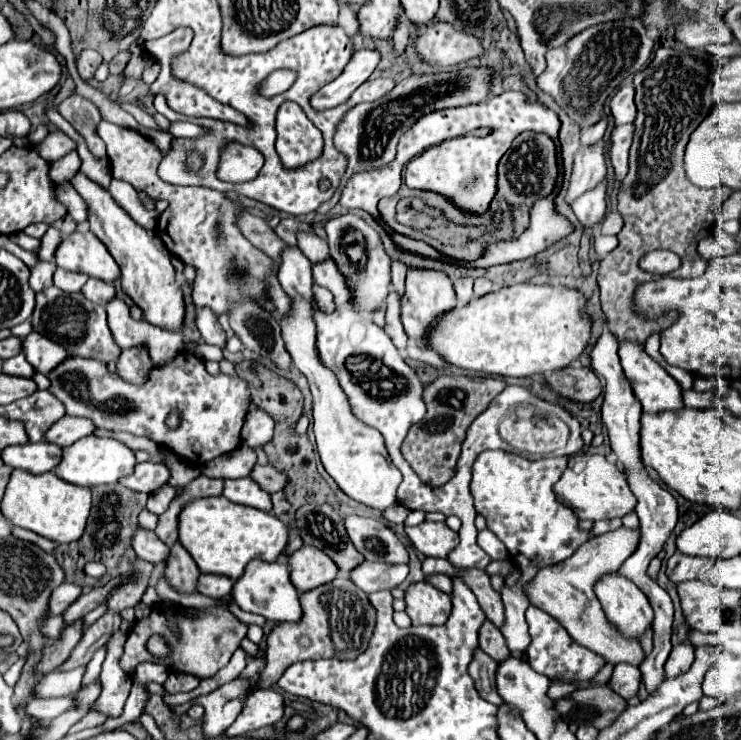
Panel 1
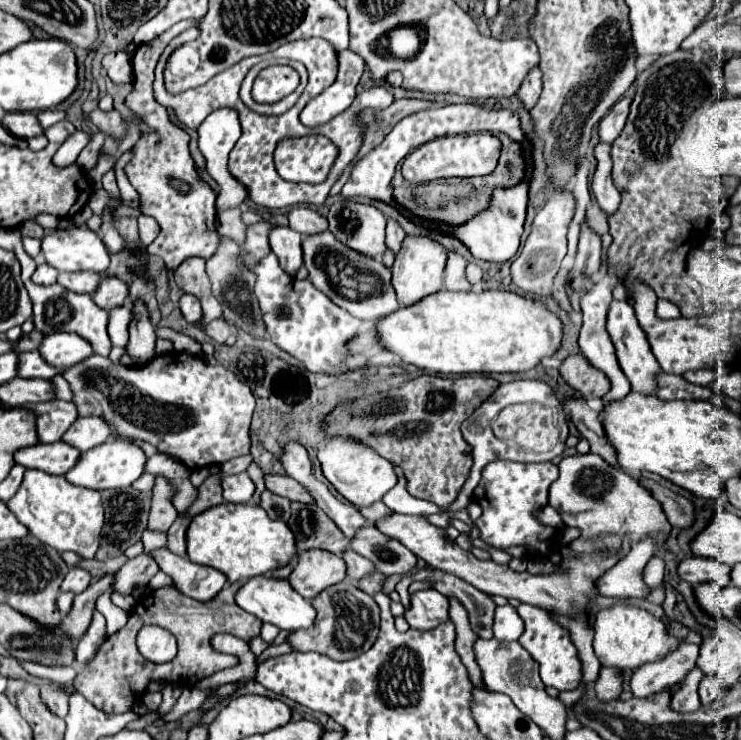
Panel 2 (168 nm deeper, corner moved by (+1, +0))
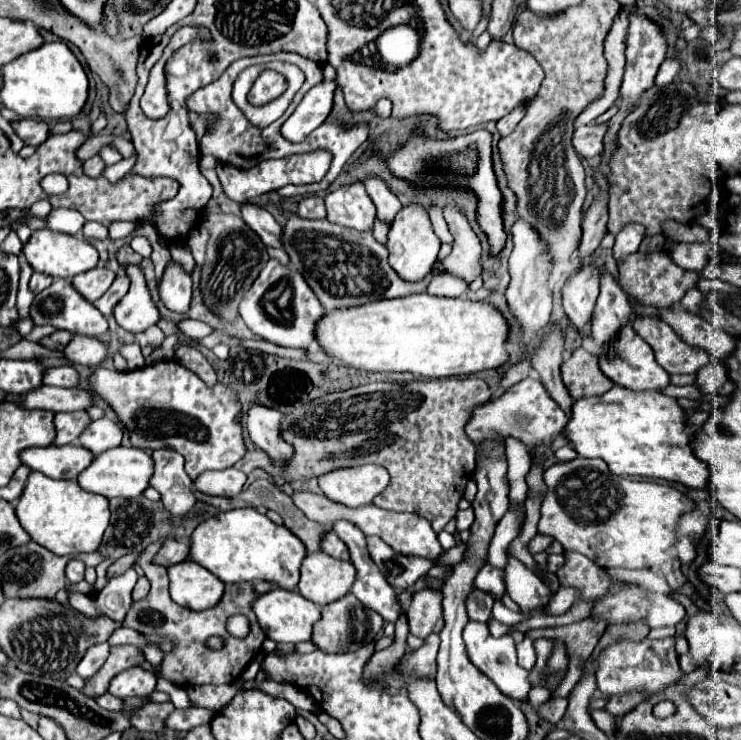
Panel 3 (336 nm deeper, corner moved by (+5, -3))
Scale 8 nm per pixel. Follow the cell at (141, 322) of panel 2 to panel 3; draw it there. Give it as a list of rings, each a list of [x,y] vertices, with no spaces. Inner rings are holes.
[[[123,265],[127,277],[131,279],[131,287],[127,295],[115,307],[115,321],[121,329],[129,333],[141,333],[147,327],[155,325],[159,319],[159,311],[151,301],[143,271],[139,265]]]

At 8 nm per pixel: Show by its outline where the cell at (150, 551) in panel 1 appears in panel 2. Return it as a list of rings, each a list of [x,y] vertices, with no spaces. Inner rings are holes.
[[[167,548],[153,550],[151,556],[157,560],[159,568],[167,576],[171,576],[175,588],[181,594],[185,594],[197,602],[211,600],[227,582],[225,574],[221,574],[219,570],[195,564],[189,558],[181,558],[177,554],[173,554]]]

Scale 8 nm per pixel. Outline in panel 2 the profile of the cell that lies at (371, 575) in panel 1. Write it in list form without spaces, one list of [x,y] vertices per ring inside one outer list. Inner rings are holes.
[[[351,546],[345,550],[345,554],[341,554],[341,558],[343,558],[345,564],[347,564],[347,576],[349,576],[351,580],[355,580],[355,582],[375,570],[375,568],[373,568],[373,562],[369,562],[369,560],[363,558],[363,556],[359,556]]]

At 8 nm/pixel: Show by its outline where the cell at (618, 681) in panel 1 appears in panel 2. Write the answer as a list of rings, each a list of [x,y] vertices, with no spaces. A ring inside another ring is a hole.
[[[603,668],[595,682],[597,700],[615,700],[621,694],[621,672],[613,672],[613,668]]]

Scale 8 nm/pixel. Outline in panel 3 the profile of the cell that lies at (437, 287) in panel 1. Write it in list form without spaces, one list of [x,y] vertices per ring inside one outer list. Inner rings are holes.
[[[409,205],[409,207],[403,207],[401,213],[397,213],[397,217],[395,217],[395,221],[389,229],[387,249],[389,249],[389,265],[395,269],[395,273],[403,281],[419,283],[421,279],[425,279],[431,273],[433,263],[437,261],[437,255],[439,255],[439,249],[441,249],[441,241],[433,233],[429,215],[423,207]]]

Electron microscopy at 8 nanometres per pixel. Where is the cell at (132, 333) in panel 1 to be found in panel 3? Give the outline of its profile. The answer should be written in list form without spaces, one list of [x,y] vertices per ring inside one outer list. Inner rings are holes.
[[[121,345],[119,347],[119,353],[126,359],[129,370],[135,370],[145,366],[145,358],[139,345]]]

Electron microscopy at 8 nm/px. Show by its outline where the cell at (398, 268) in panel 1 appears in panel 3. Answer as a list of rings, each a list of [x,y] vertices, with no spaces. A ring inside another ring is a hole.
[[[367,179],[367,181],[365,181],[365,189],[367,189],[371,201],[373,201],[375,207],[377,207],[377,219],[391,227],[393,217],[401,211],[399,199],[397,199],[379,179]]]

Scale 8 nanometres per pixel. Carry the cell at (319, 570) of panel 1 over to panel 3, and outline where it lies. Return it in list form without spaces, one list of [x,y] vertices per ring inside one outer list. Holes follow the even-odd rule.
[[[309,553],[301,565],[299,593],[317,603],[327,605],[349,593],[355,581],[355,567],[345,561],[337,561],[327,553]]]

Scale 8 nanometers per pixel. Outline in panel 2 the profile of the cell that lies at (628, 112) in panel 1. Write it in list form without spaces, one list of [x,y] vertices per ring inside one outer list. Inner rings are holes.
[[[625,96],[605,114],[605,118],[601,118],[601,122],[599,122],[599,140],[601,142],[613,142],[613,138],[617,138],[621,134],[627,114],[629,114],[629,104],[631,104],[631,98]]]

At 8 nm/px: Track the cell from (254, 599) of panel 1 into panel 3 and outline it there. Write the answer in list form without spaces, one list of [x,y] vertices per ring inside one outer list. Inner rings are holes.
[[[273,589],[269,593],[257,595],[257,599],[253,601],[253,613],[257,615],[257,621],[261,625],[261,629],[265,629],[265,635],[269,639],[273,639],[275,643],[301,643],[301,641],[309,641],[311,639],[311,629],[313,623],[321,617],[319,615],[319,605],[303,599],[297,591],[287,591],[287,589]]]

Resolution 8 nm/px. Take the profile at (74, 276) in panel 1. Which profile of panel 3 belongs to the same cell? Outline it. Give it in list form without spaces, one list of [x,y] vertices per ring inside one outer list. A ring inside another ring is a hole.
[[[91,269],[91,271],[85,271],[85,273],[79,273],[77,277],[71,279],[71,285],[87,299],[87,301],[95,301],[99,299],[107,289],[109,285],[113,283],[115,279],[115,273],[109,271],[109,269]]]

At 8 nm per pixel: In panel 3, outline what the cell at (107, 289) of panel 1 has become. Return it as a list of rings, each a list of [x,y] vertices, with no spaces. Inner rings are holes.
[[[117,277],[115,281],[113,281],[113,285],[105,291],[105,295],[101,295],[93,305],[105,315],[105,317],[109,317],[109,315],[113,315],[113,307],[119,303],[119,299],[127,293],[127,289],[129,289],[129,279],[127,277]]]

